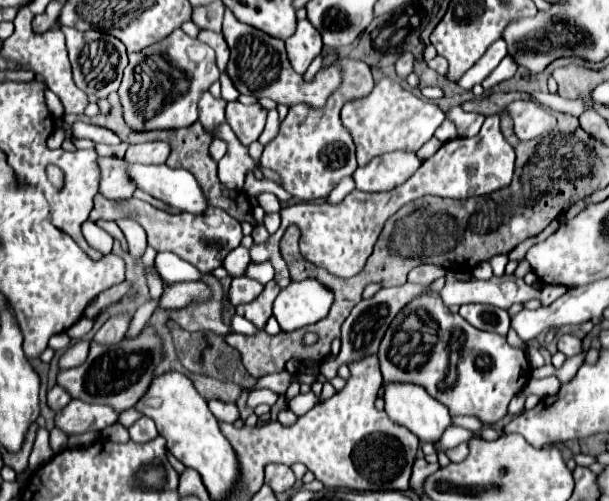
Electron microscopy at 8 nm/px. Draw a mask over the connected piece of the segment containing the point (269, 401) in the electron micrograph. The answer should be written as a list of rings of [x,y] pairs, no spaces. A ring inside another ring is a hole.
[[[254,389],[248,397],[248,407],[258,407],[260,403],[266,403],[266,405],[274,405],[278,399],[278,393],[270,391],[270,389]]]

